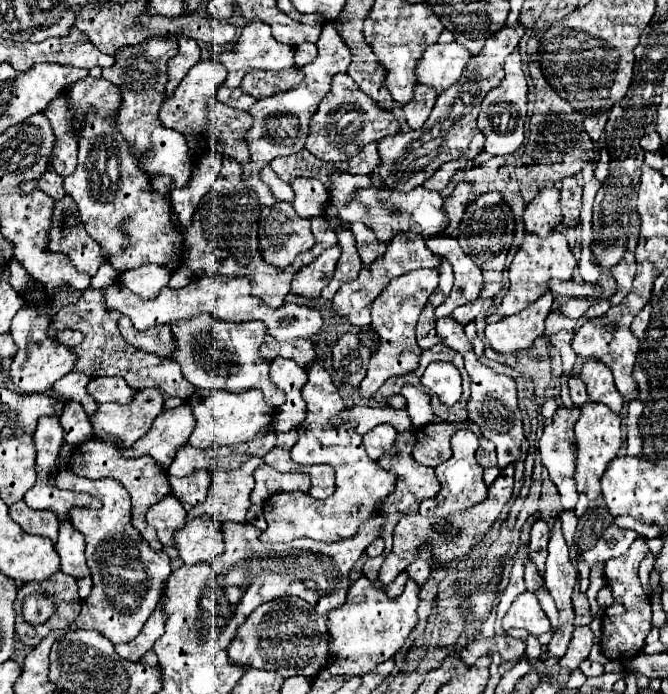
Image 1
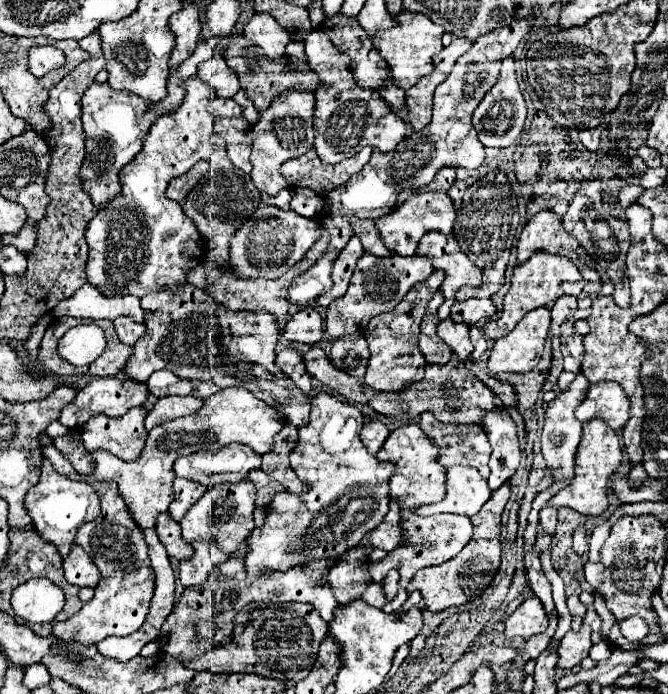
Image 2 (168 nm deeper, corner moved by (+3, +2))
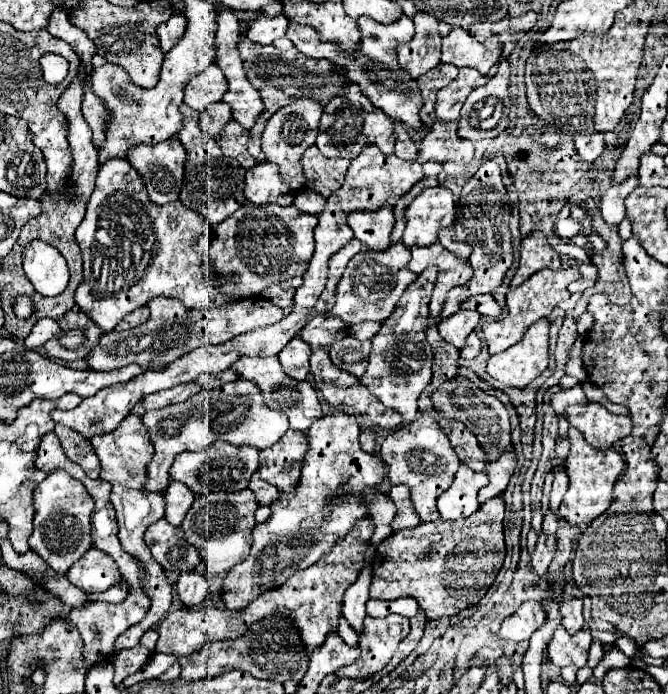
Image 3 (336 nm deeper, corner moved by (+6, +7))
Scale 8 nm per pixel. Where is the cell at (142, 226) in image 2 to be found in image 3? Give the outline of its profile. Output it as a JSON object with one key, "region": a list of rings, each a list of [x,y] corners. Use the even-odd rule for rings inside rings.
{"region":[[[109,160],[101,166],[95,190],[87,204],[87,214],[75,236],[83,256],[83,282],[75,292],[75,302],[105,332],[113,330],[127,312],[145,306],[155,296],[177,298],[187,308],[195,310],[215,308],[229,302],[229,298],[221,296],[221,292],[215,288],[211,276],[201,268],[203,260],[207,258],[211,238],[207,220],[201,214],[185,208],[181,202],[169,202],[165,206],[153,204],[141,174],[133,170],[129,160]]]}

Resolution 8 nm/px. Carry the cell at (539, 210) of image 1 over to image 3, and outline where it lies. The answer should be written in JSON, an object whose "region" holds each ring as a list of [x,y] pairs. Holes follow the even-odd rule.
{"region":[[[533,230],[521,240],[521,260],[511,286],[523,284],[523,280],[541,268],[559,268],[559,254],[549,246],[547,236],[541,230]]]}

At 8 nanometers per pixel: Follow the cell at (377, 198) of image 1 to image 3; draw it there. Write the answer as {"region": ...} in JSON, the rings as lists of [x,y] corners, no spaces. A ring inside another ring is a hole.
{"region":[[[425,188],[405,208],[405,232],[401,242],[411,246],[429,246],[437,240],[441,228],[451,226],[455,220],[455,196],[449,188]]]}

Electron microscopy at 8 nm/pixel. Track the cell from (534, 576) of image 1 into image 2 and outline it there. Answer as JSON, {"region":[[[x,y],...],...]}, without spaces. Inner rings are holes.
{"region":[[[588,421],[582,431],[582,441],[576,451],[574,459],[574,479],[572,485],[562,489],[558,495],[554,495],[548,505],[556,507],[568,507],[574,509],[580,515],[586,517],[598,517],[608,509],[608,491],[610,491],[610,479],[622,465],[622,449],[620,449],[620,439],[618,435],[604,425],[602,421]]]}

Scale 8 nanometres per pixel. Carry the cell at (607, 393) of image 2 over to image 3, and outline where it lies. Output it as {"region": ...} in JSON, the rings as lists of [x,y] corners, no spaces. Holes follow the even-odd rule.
{"region":[[[599,402],[575,404],[567,408],[569,424],[583,432],[595,448],[609,448],[619,442],[623,436],[629,436],[633,424],[629,414],[613,414]]]}

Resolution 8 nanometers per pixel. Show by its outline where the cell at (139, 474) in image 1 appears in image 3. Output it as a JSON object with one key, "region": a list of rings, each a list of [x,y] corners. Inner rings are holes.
{"region":[[[243,378],[225,384],[221,390],[211,390],[211,392],[201,390],[199,394],[181,404],[145,412],[143,424],[155,446],[155,456],[147,464],[147,480],[145,480],[147,492],[165,492],[165,488],[171,482],[169,468],[173,464],[173,458],[181,452],[203,450],[215,440],[225,440],[235,446],[247,444],[265,450],[271,448],[289,428],[289,422],[285,420],[283,412],[271,410],[263,402],[257,384]]]}

